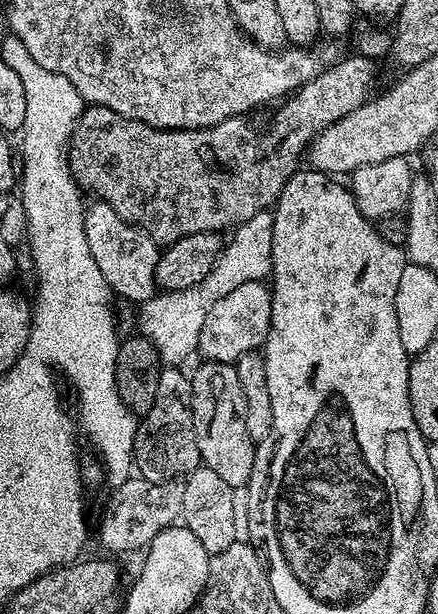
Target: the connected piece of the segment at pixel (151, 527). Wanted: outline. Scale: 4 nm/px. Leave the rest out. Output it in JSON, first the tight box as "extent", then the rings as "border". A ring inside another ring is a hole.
{"extent":[99,476,183,555],"border":[[[128,476],[120,486],[114,487],[115,499],[103,510],[103,523],[99,526],[99,542],[112,555],[126,550],[142,551],[167,526],[176,525],[183,512],[183,487],[178,481],[150,482],[138,476]]]}

